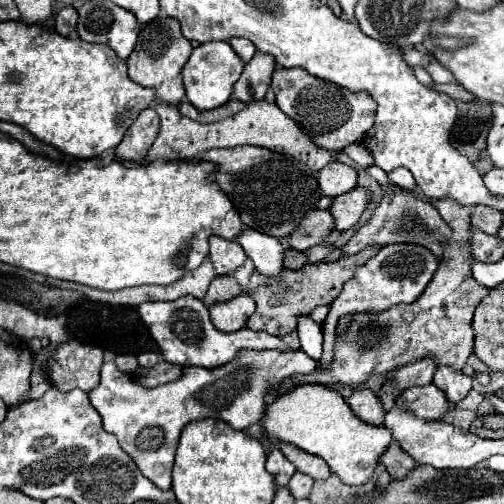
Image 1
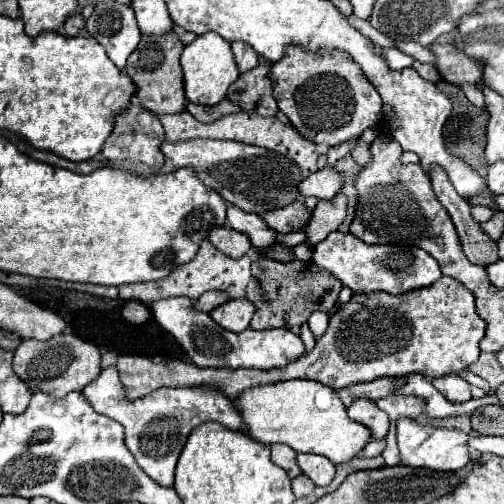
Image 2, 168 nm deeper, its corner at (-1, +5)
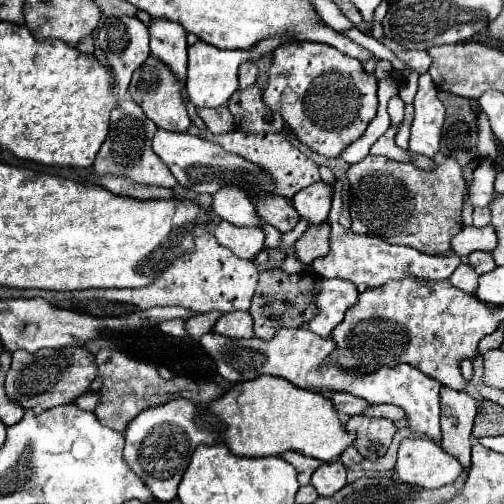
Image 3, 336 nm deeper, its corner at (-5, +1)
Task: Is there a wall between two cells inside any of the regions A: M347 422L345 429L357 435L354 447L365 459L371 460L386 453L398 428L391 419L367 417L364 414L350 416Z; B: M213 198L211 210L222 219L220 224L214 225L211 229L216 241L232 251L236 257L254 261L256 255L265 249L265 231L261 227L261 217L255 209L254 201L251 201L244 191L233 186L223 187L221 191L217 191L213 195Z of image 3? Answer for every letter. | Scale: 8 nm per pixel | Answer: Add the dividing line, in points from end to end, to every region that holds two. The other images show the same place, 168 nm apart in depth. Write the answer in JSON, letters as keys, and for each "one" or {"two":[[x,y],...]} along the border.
{"A":"one","B":{"two":[[222,220],[231,222],[236,226],[260,227]]}}

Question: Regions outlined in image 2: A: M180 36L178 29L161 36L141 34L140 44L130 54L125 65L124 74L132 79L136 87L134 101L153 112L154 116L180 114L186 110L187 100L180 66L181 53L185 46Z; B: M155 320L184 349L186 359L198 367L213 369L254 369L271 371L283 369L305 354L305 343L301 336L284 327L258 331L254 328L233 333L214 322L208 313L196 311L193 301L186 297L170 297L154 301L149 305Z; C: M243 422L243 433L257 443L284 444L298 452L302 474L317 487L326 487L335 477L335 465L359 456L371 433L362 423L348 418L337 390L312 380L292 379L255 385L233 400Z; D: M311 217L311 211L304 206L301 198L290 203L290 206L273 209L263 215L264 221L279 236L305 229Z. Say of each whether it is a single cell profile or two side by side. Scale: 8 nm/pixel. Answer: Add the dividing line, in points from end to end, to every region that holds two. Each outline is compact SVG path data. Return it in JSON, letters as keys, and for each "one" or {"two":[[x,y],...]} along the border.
{"A":"one","B":"one","C":{"two":[[298,454],[300,452],[321,454],[335,464]]},"D":"one"}

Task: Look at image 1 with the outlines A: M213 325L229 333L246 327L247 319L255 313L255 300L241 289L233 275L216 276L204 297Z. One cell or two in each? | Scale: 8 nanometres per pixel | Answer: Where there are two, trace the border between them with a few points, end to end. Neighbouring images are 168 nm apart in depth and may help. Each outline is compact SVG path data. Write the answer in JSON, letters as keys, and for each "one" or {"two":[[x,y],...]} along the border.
{"A":{"two":[[244,292],[232,298],[217,301],[208,307]]}}

